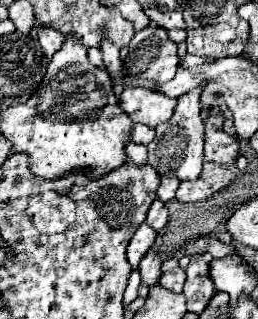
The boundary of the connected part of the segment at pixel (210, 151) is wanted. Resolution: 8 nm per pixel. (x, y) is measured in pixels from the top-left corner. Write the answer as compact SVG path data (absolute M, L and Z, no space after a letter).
M215 115L215 117L207 117L205 119L205 157L203 157L203 171L199 175L197 181L193 183L181 183L177 189L177 199L181 203L189 203L189 201L205 201L209 199L213 193L225 189L239 173L239 169L235 167L235 157L239 153L239 141L227 133L223 133L221 129L223 125L223 115Z

